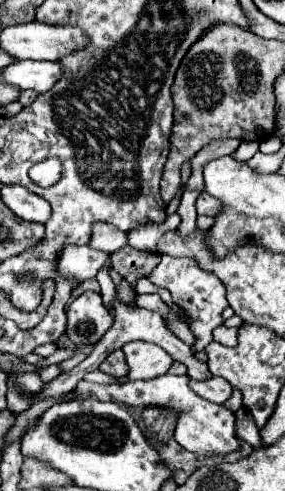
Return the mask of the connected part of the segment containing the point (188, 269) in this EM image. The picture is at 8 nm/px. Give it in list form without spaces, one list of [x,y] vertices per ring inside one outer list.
[[[159,252],[159,258],[161,258],[161,262],[151,270],[149,280],[159,288],[169,290],[173,302],[187,314],[187,324],[195,336],[193,352],[201,352],[201,350],[205,350],[207,342],[213,340],[213,336],[211,336],[213,328],[223,324],[223,318],[221,318],[221,312],[225,308],[223,282],[215,274],[209,274],[203,268],[199,268],[195,258],[173,258],[163,252]]]

